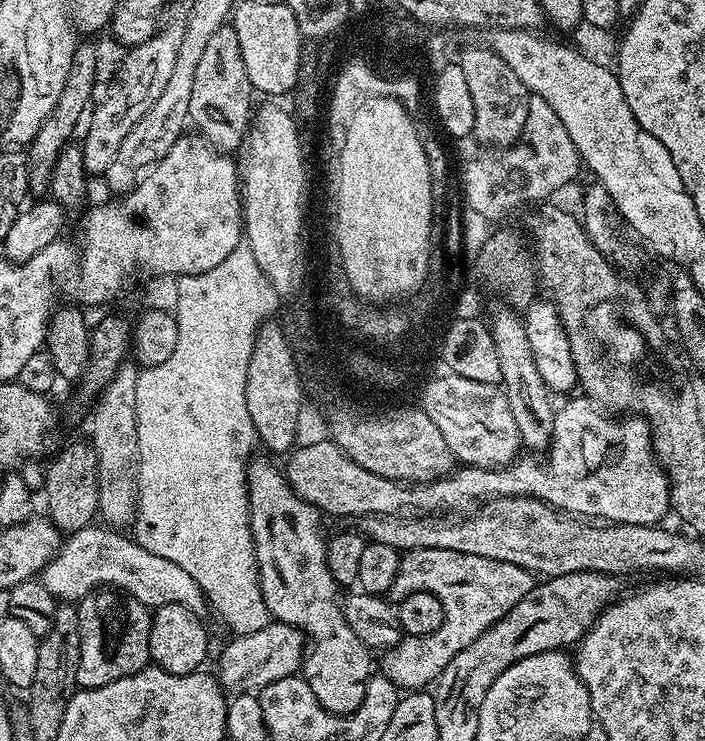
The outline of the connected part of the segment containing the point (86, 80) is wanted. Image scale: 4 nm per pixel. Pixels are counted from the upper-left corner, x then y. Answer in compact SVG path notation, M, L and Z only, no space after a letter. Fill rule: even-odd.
M79 43L71 60L70 71L66 76L65 85L58 94L58 99L54 102L54 107L42 126L38 126L38 134L34 134L31 144L26 148L26 163L28 166L28 192L33 197L40 198L49 191L53 174L54 162L61 149L69 143L71 136L89 107L89 100L96 82L96 72L98 70L98 56L95 48L90 44Z

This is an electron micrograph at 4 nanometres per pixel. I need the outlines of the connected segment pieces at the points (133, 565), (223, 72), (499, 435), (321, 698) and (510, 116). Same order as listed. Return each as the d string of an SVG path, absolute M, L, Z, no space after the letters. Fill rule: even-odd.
M89 526L71 533L61 543L56 556L39 573L40 583L60 602L78 602L89 593L111 586L138 602L142 602L150 610L177 604L186 606L191 612L203 613L206 601L202 590L175 562L166 558L158 558L158 554L150 554L131 535L111 526Z
M231 26L214 30L202 54L202 59L198 61L198 70L194 73L194 90L190 90L190 110L188 111L191 123L193 125L196 123L200 127L199 135L211 147L225 154L235 153L235 148L245 143L249 132L254 111L252 96L254 97L254 89L250 78L246 78L246 66L242 66L242 46L238 46L238 34Z
M451 374L436 376L424 388L419 403L424 412L442 430L442 438L446 438L446 446L450 446L453 457L461 465L477 466L480 468L499 468L511 464L521 455L522 445L518 422L514 418L514 410L510 410L510 402L506 402L506 394L500 384L478 382L474 378L462 378Z
M253 455L248 462L247 486L250 530L256 547L256 569L260 575L262 598L268 607L268 615L273 621L293 624L310 641L311 647L307 649L302 661L302 675L308 681L310 690L314 690L320 705L326 710L337 712L340 716L347 716L358 707L366 694L368 677L374 672L374 656L358 638L358 634L350 630L338 596L336 600L338 585L328 565L328 546L324 528L320 525L322 519L320 509L292 491L281 465L279 468L278 465L271 464L267 460L269 459L267 455L264 455L265 457L260 455Z
M491 46L484 48L468 48L459 53L458 62L462 66L462 74L466 74L466 83L470 85L470 98L474 101L474 136L480 139L481 145L512 145L520 136L523 123L526 122L527 106L530 93L528 87L510 70L510 66L502 60Z

